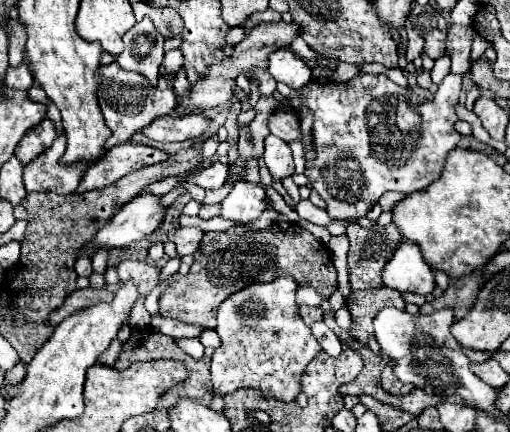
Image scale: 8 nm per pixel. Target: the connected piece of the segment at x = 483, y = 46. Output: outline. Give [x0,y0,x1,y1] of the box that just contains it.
[471,36,490,64]

